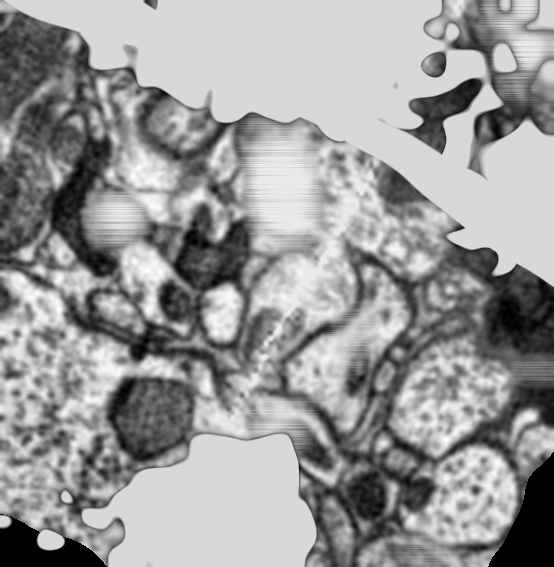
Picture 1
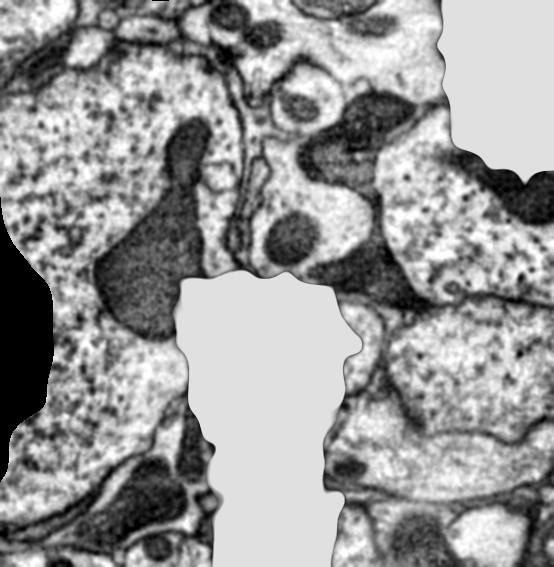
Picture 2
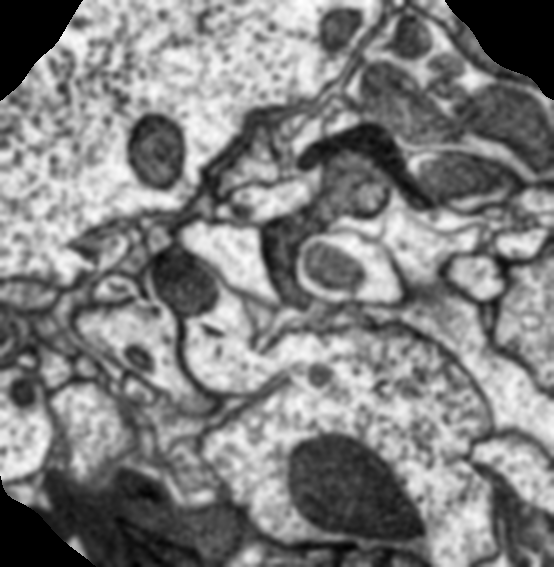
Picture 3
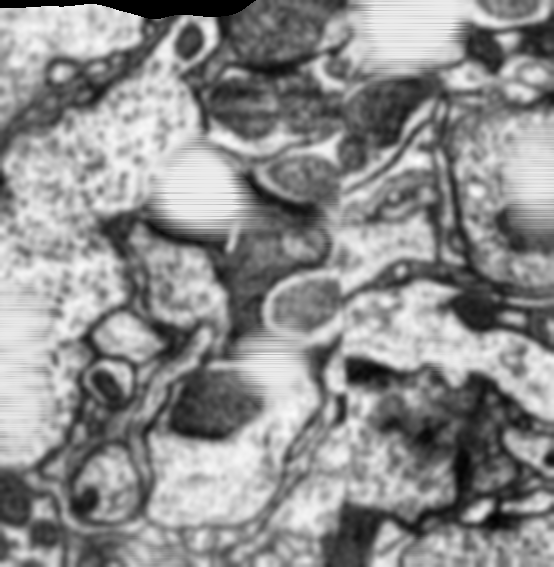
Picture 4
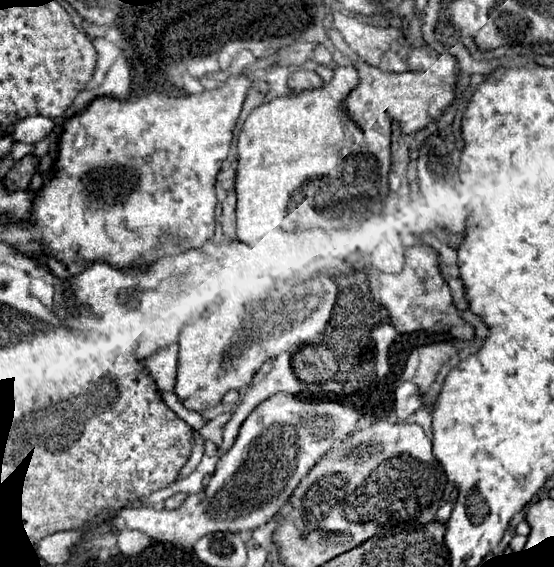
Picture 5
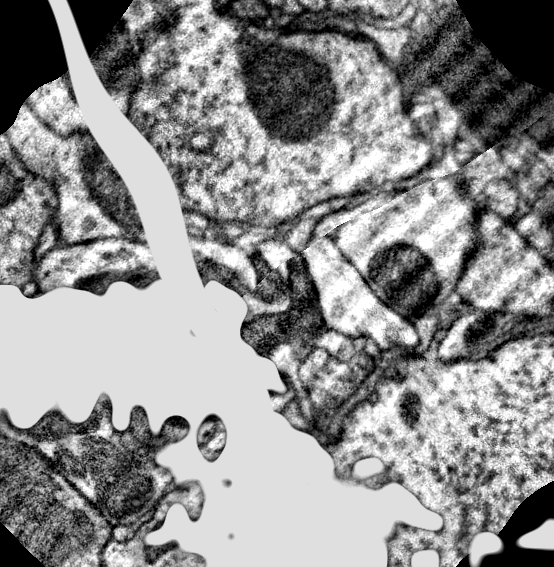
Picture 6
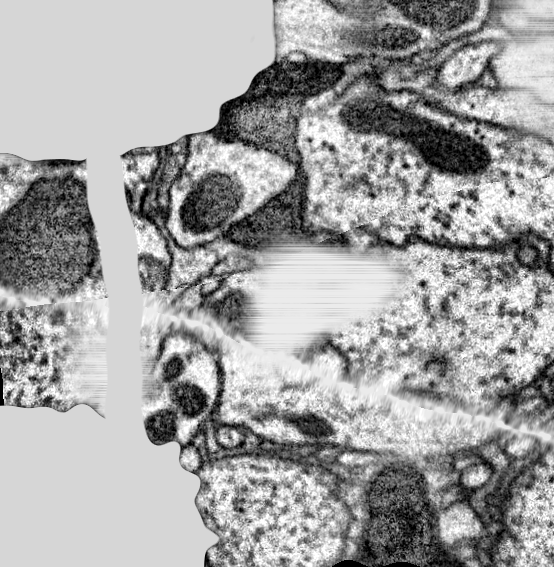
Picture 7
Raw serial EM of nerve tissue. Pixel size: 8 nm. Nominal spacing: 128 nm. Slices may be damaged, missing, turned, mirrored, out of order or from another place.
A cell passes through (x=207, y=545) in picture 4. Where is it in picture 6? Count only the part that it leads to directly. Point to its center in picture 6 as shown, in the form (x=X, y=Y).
(x=500, y=195)

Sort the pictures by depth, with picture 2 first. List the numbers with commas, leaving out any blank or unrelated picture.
2, 7, 1, 3, 6, 5, 4

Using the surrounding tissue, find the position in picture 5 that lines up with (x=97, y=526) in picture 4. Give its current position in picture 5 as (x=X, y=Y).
(x=406, y=62)

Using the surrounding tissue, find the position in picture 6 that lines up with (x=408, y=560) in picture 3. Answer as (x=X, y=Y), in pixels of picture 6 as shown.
(x=239, y=2)

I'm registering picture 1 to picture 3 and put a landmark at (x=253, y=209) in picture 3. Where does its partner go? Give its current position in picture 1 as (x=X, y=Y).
(x=173, y=306)

